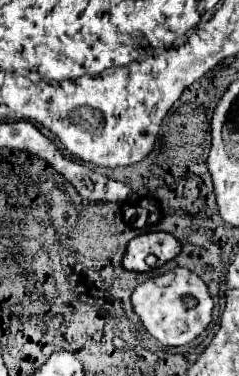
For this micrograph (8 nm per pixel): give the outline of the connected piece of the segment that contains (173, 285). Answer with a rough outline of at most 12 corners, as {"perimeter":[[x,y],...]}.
{"perimeter":[[189,269],[137,285],[131,305],[163,345],[193,341],[213,299]]}

